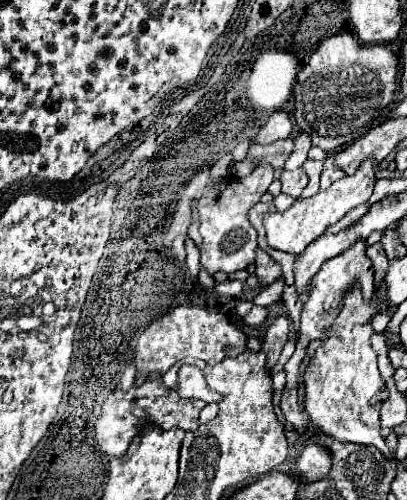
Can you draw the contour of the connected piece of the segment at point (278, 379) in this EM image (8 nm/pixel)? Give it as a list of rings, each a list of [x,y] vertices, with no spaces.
[[[282,370],[276,373],[274,376],[272,376],[272,384],[275,384],[275,389],[273,394],[274,406],[280,406],[281,397],[284,391],[285,383],[286,383],[285,370]]]

